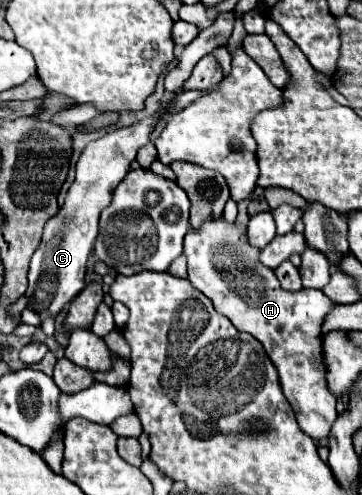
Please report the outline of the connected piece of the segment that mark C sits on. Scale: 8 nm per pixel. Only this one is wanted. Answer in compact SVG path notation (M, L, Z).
M171 103L161 107L155 115L145 117L129 127L109 131L83 149L77 161L77 177L69 187L67 199L57 215L53 215L45 223L41 243L33 253L29 267L29 287L25 293L29 301L27 307L33 309L41 319L55 317L85 287L85 261L95 245L99 215L111 203L115 187L129 173L129 165L135 159L137 151L149 143L149 135L153 133L155 125L169 109L169 105Z

